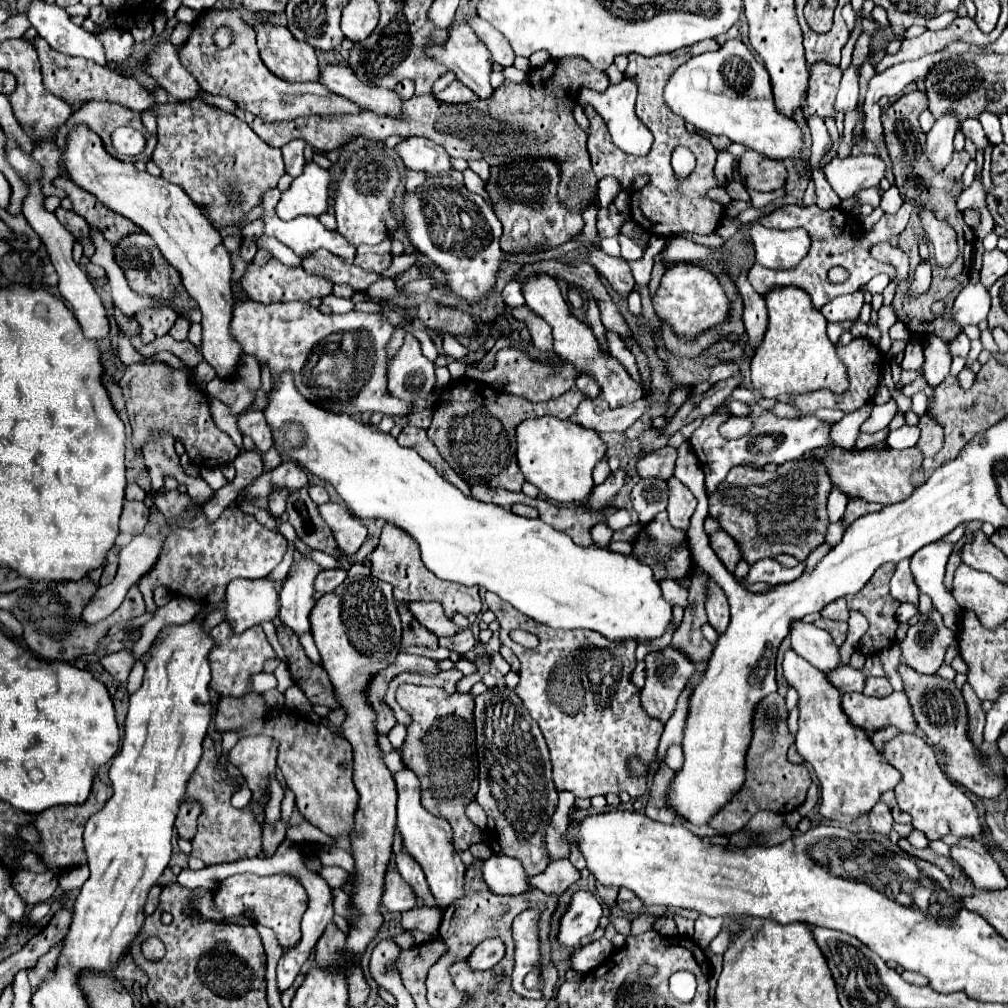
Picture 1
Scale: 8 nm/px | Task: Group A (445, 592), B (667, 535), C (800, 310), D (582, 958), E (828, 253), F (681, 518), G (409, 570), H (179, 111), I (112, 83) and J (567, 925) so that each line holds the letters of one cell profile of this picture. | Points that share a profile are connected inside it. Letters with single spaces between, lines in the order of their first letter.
A G
B
C
D
E
F
H
I
J

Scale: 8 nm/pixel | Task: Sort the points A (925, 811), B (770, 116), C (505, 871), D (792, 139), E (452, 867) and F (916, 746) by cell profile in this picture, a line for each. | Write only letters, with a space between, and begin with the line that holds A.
A F
B D
C
E

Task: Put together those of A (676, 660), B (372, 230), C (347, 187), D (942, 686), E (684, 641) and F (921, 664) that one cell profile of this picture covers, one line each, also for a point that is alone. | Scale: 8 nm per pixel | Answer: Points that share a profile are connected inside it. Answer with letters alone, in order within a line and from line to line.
A
B C
D
E
F

